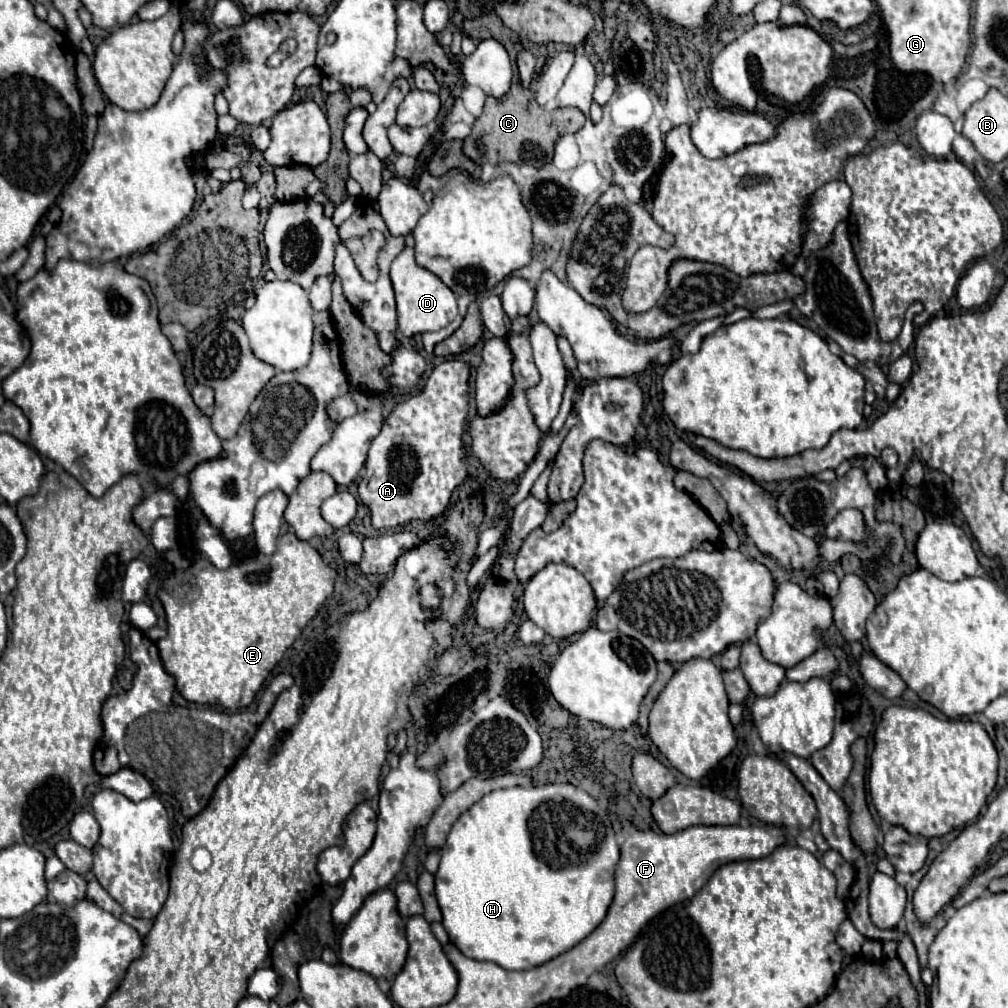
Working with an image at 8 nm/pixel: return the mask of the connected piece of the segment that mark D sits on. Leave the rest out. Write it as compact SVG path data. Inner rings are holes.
M404 248L390 268L390 278L394 284L396 294L396 308L398 308L398 328L404 336L414 336L430 330L440 330L448 326L456 314L456 296L454 292L430 270L422 268L414 260L414 248Z

